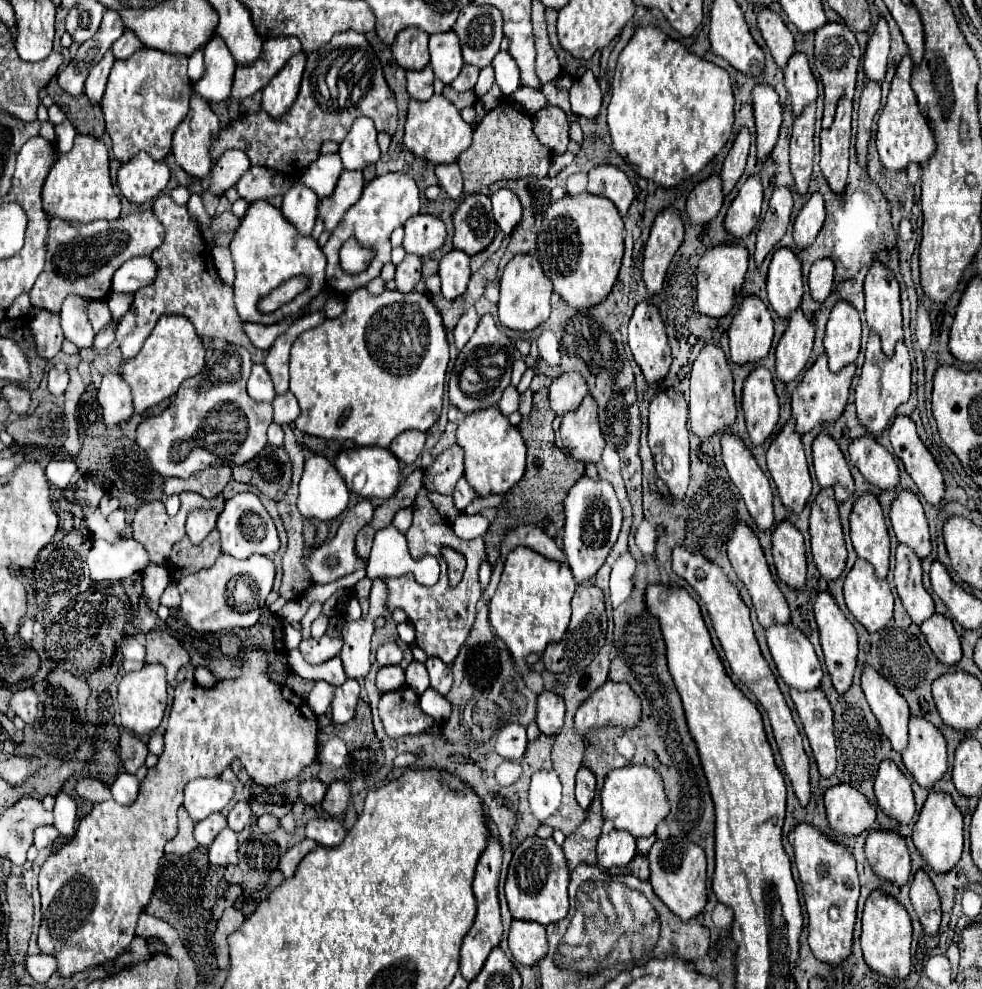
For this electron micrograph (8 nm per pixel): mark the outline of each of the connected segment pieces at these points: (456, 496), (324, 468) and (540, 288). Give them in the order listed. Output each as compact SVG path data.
M460 477L458 485L454 487L454 493L452 493L452 499L454 499L456 509L458 509L458 511L464 511L474 497L476 497L476 491L466 483L464 477Z
M314 455L304 465L300 479L298 511L306 519L330 521L348 507L350 491L338 469L322 455Z
M516 255L506 265L506 269L500 277L500 301L498 301L500 323L514 331L536 329L550 315L550 295L552 295L552 283L544 275L540 261L532 255Z

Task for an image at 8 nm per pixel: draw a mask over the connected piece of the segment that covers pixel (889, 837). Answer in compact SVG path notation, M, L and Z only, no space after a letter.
M890 829L872 831L866 837L866 859L874 873L896 885L904 885L910 875L910 853L906 841Z

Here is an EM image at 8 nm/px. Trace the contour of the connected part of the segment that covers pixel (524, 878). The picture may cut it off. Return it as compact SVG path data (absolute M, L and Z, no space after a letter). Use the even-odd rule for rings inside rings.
M552 837L524 839L514 851L506 877L506 899L512 917L524 921L536 921L540 925L562 921L568 913L568 881L570 871L566 865L566 857Z

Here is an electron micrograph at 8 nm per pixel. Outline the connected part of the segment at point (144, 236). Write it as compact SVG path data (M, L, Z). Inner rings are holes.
M136 211L114 221L74 223L48 217L50 233L46 237L46 269L38 275L38 281L30 289L34 307L50 313L60 313L60 307L68 295L82 295L86 299L106 299L110 295L114 271L128 259L148 255L164 241L164 227L150 211Z

